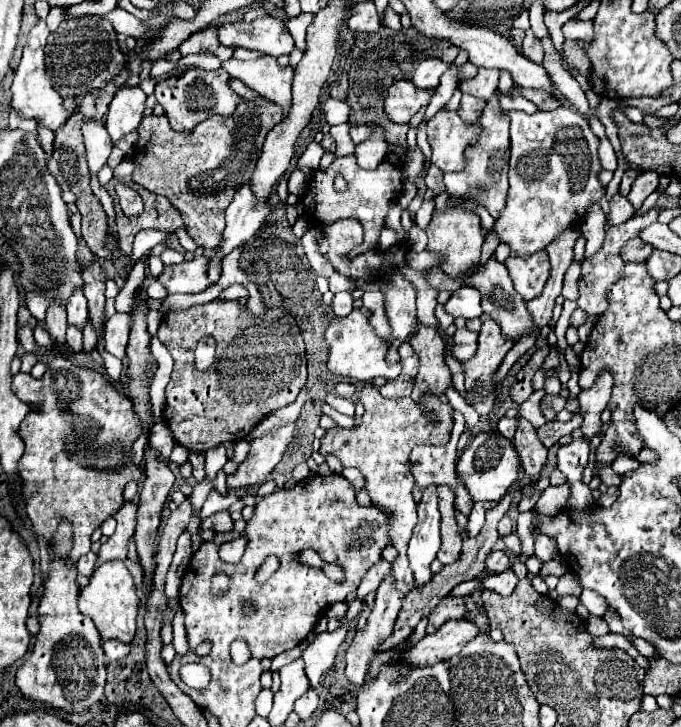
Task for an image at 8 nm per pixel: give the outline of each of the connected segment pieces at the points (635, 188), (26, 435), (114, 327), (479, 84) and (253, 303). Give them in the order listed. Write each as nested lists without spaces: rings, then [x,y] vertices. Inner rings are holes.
[[[641,171],[637,175],[637,179],[633,181],[633,185],[631,185],[631,193],[627,195],[627,199],[633,203],[635,209],[639,209],[641,203],[657,189],[657,185],[659,185],[659,173]]]
[[[53,301],[47,309],[45,319],[47,331],[53,339],[53,347],[41,347],[33,341],[31,329],[21,327],[19,339],[27,353],[37,353],[47,359],[47,371],[41,379],[33,379],[31,375],[17,373],[13,377],[13,393],[33,407],[25,415],[19,427],[19,435],[25,441],[25,453],[19,461],[19,477],[21,477],[21,493],[25,497],[27,515],[33,523],[33,529],[39,537],[43,537],[49,545],[53,545],[53,537],[57,533],[59,521],[69,521],[73,529],[73,547],[69,551],[69,557],[65,559],[67,565],[75,565],[75,561],[89,553],[91,549],[91,533],[101,527],[101,523],[111,517],[121,505],[123,505],[123,487],[131,479],[141,477],[141,469],[133,465],[131,461],[131,445],[141,435],[141,427],[137,423],[137,417],[131,409],[131,401],[125,395],[119,395],[109,379],[105,379],[101,373],[85,367],[77,367],[69,357],[65,357],[57,347],[65,345],[65,331],[67,331],[67,317],[65,307],[57,301]]]
[[[115,313],[105,323],[105,349],[123,359],[129,339],[129,313]]]
[[[479,69],[475,77],[461,81],[459,89],[463,93],[469,93],[479,99],[489,99],[497,91],[499,83],[499,71],[497,69]]]
[[[248,283],[244,286],[248,290],[250,296],[247,302],[248,309],[255,315],[263,314],[265,310],[265,306],[263,305],[265,304],[258,290],[258,286],[254,283]]]

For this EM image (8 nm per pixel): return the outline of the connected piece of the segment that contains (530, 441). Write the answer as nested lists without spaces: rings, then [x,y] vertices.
[[[517,415],[517,431],[515,431],[513,443],[515,443],[517,453],[523,459],[523,467],[529,481],[537,481],[539,471],[543,469],[545,459],[547,459],[547,449],[539,441],[535,427],[521,415]]]

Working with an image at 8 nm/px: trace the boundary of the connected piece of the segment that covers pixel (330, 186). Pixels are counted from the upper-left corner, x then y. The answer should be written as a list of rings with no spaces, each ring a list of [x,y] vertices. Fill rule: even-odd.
[[[355,155],[337,157],[327,169],[317,169],[309,181],[307,191],[301,195],[301,203],[305,213],[317,221],[317,225],[329,225],[329,221],[339,219],[357,219],[363,225],[365,239],[359,247],[349,252],[349,257],[356,257],[371,250],[378,249],[379,233],[383,229],[383,219],[387,213],[387,205],[399,197],[403,189],[403,171],[389,161],[383,161],[375,171],[367,171],[359,167]],[[341,175],[347,181],[345,191],[335,189],[335,177]]]

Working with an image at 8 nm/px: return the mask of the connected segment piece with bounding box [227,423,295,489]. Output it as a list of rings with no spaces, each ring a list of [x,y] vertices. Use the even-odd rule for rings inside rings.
[[[295,423],[273,431],[261,439],[251,441],[251,451],[243,463],[239,463],[237,471],[227,475],[227,489],[241,489],[259,485],[267,479],[267,475],[281,461],[287,445],[293,439]]]

